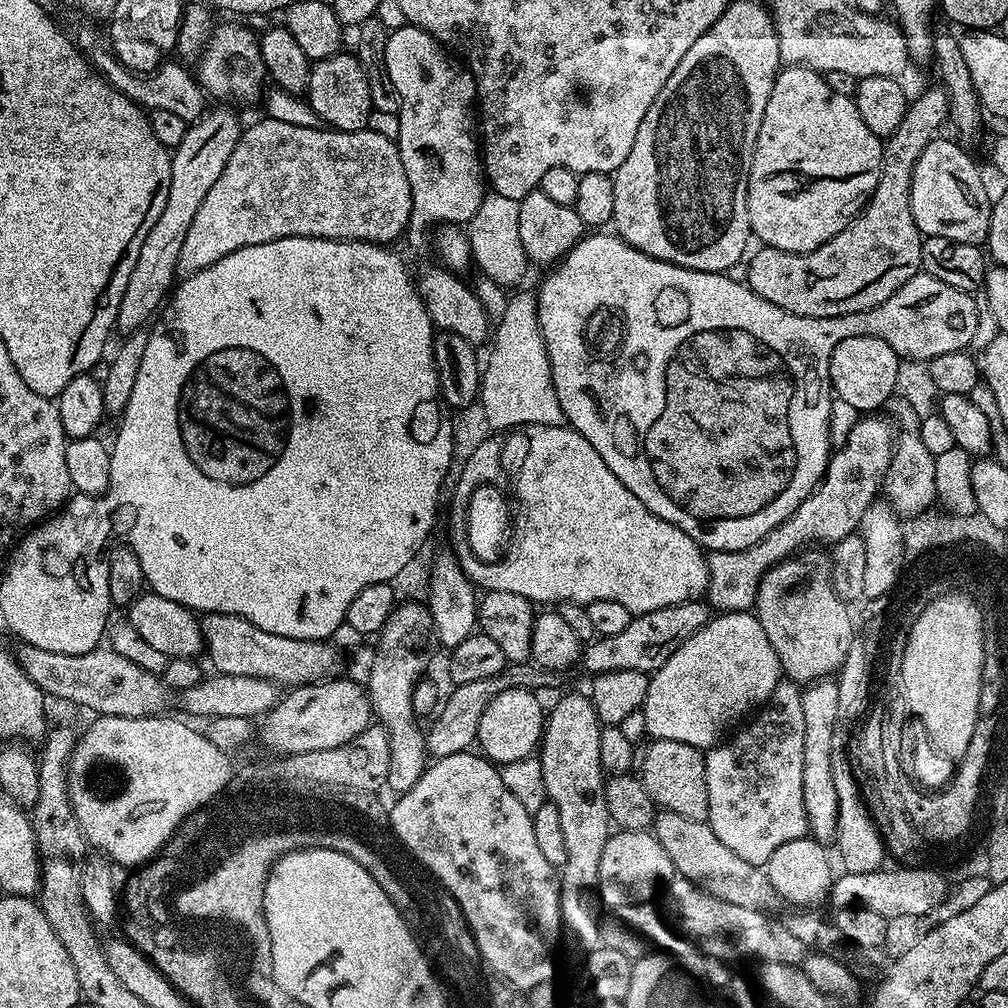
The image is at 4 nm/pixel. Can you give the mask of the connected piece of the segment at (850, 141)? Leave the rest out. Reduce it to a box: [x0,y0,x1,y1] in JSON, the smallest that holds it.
[748,66,884,252]

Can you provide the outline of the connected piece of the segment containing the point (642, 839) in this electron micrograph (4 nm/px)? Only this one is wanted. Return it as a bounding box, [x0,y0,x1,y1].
[598,831,676,909]

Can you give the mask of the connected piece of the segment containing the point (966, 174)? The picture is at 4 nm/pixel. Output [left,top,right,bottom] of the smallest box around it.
[912,140,993,245]

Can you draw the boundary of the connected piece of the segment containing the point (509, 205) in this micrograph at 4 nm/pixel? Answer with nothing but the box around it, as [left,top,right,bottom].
[468,193,530,288]

